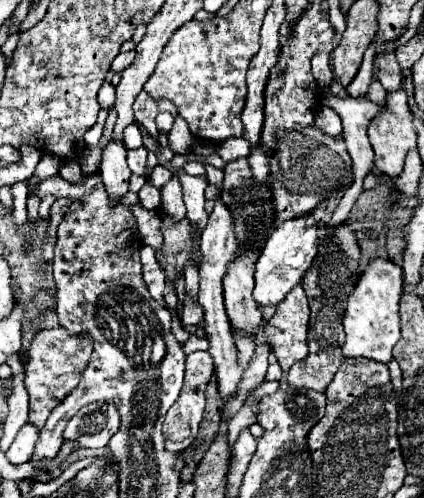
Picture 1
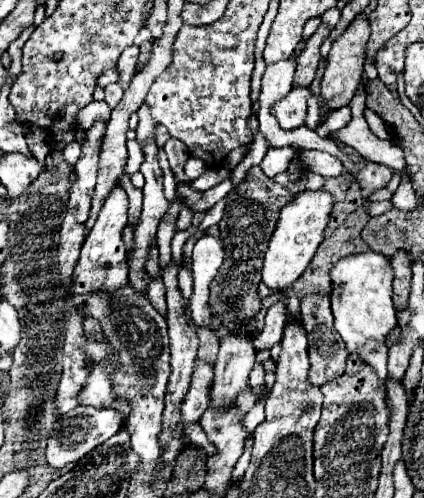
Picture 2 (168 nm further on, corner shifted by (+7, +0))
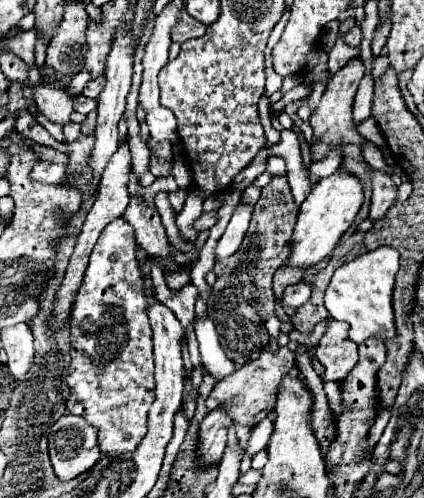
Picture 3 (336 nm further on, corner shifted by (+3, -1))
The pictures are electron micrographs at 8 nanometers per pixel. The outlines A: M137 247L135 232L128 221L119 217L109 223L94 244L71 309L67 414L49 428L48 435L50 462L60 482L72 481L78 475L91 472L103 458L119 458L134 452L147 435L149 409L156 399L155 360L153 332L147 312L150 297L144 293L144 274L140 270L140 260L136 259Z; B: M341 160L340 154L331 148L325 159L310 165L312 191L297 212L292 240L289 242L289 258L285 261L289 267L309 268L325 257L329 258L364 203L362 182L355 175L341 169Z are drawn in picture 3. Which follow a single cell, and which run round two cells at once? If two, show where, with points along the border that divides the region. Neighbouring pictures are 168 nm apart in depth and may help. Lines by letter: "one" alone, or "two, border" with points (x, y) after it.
A: two, border (67, 414), (71, 413), (82, 416), (96, 430), (96, 440), (102, 458)
B: two, border (340, 169), (324, 176), (312, 188)

